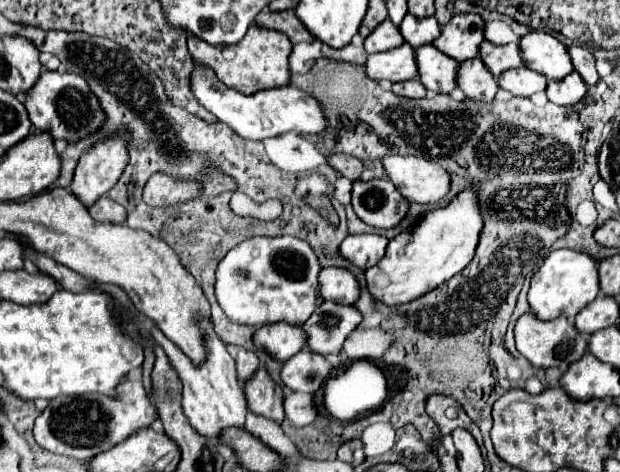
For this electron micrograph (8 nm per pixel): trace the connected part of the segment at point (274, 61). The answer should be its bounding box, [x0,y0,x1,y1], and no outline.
[188,24,292,94]

